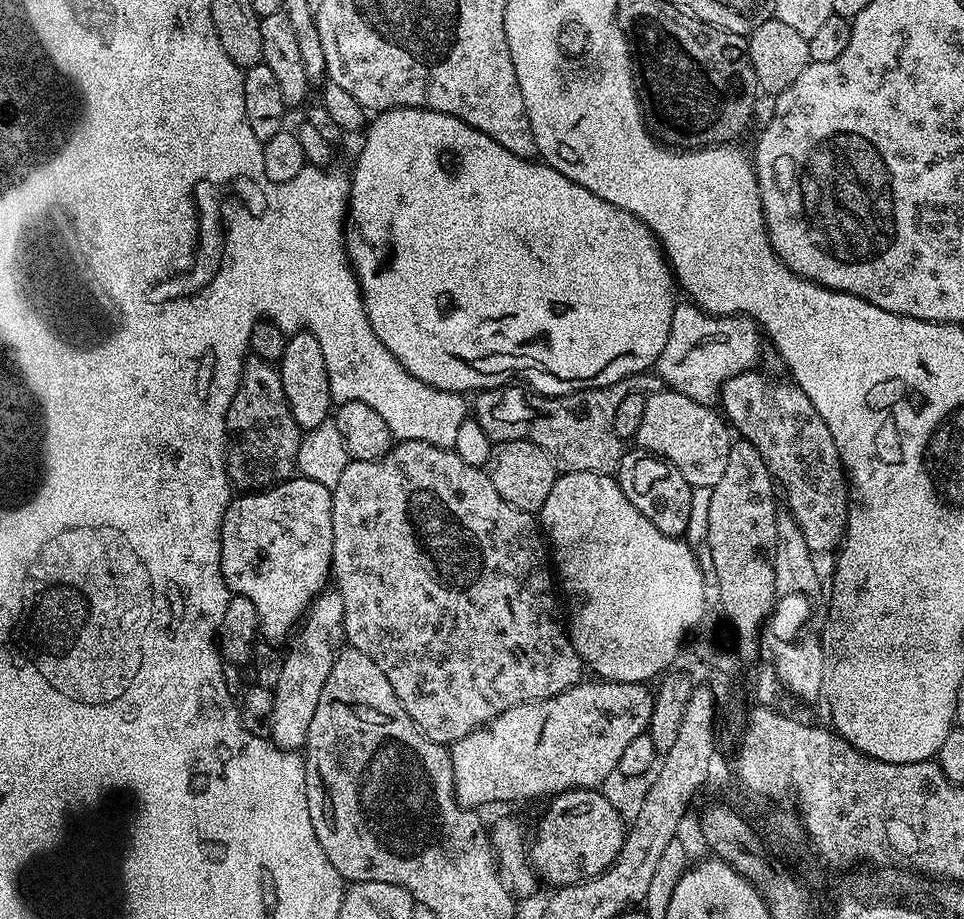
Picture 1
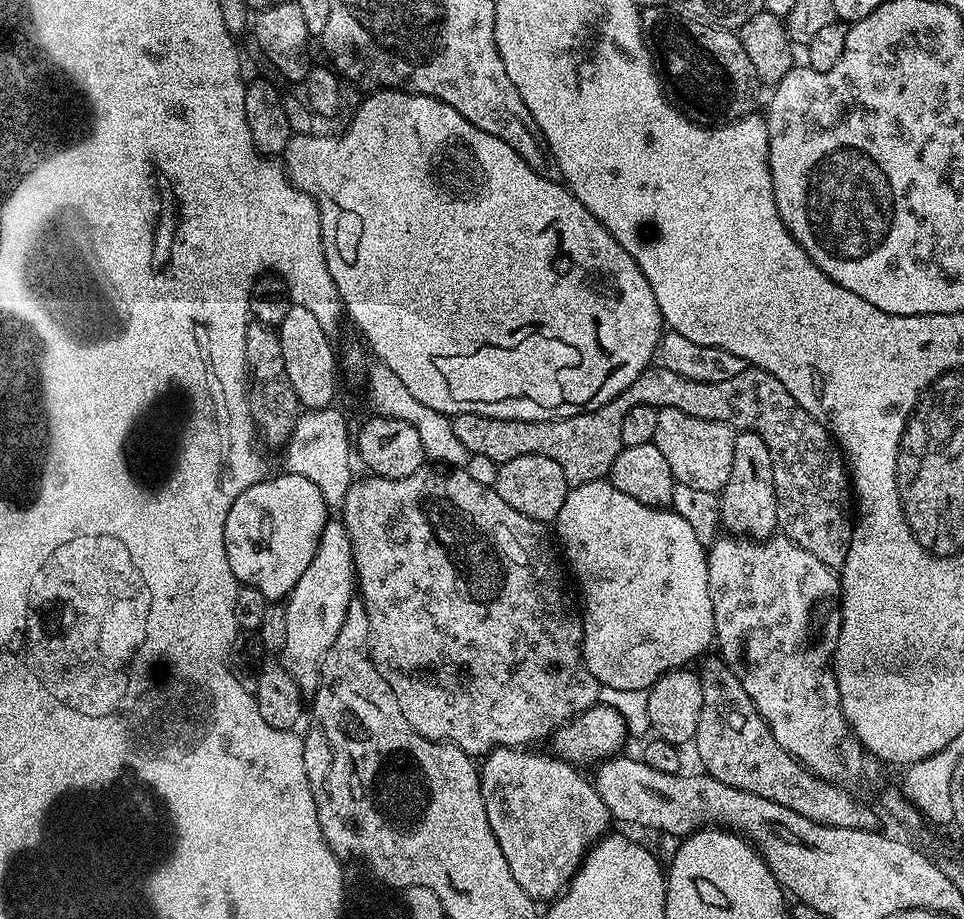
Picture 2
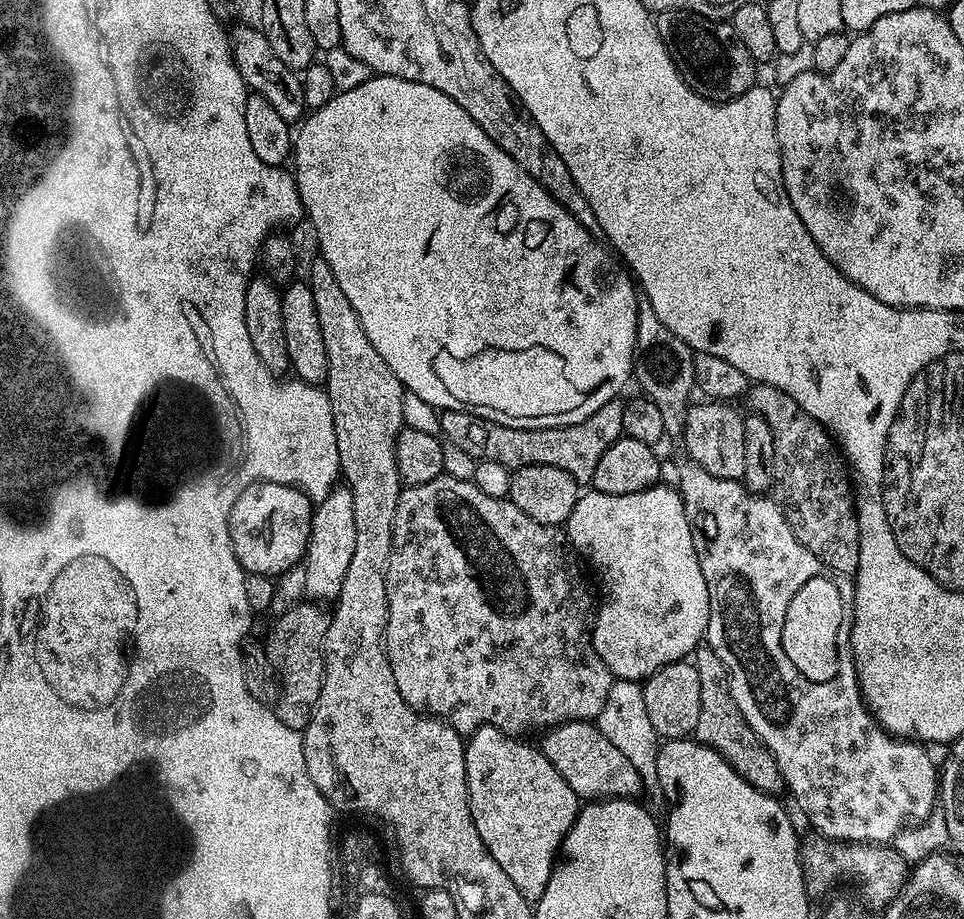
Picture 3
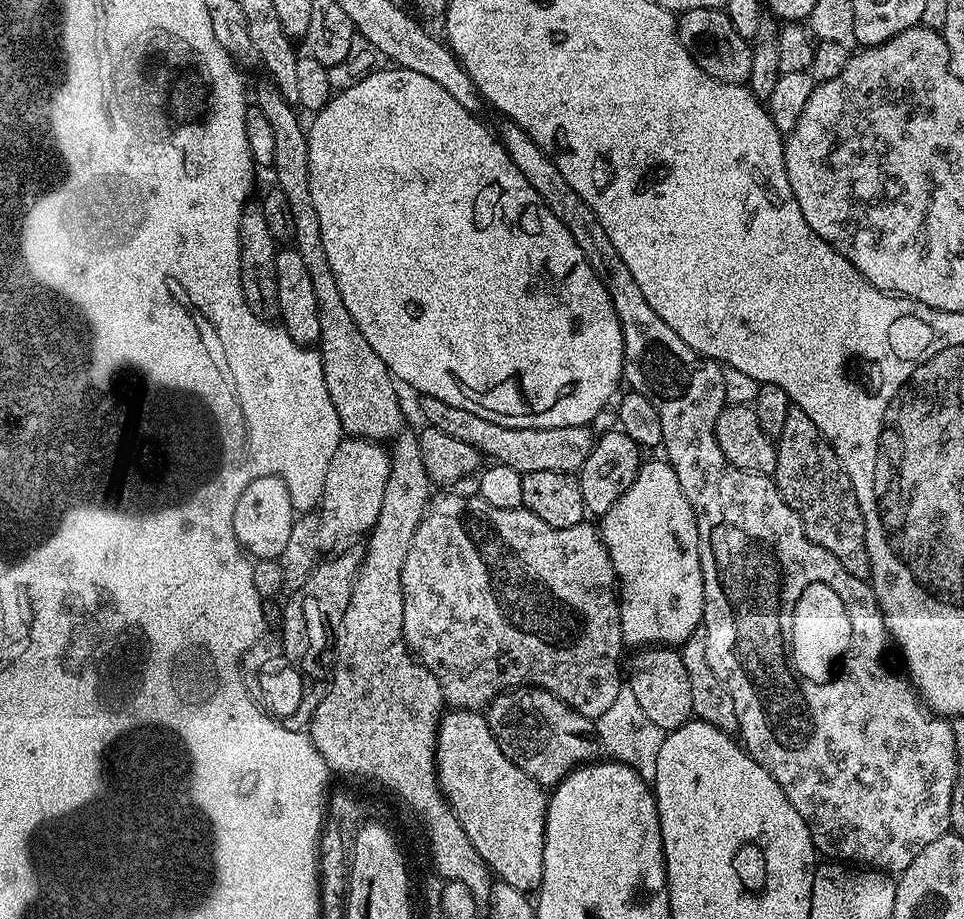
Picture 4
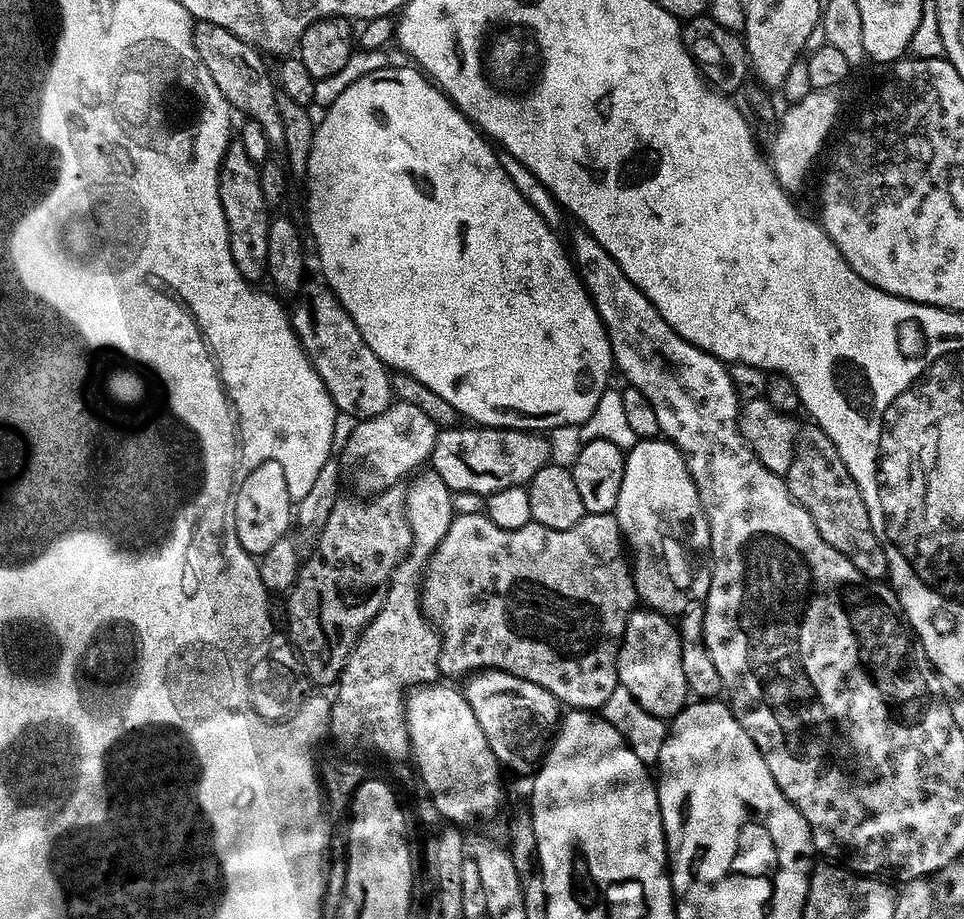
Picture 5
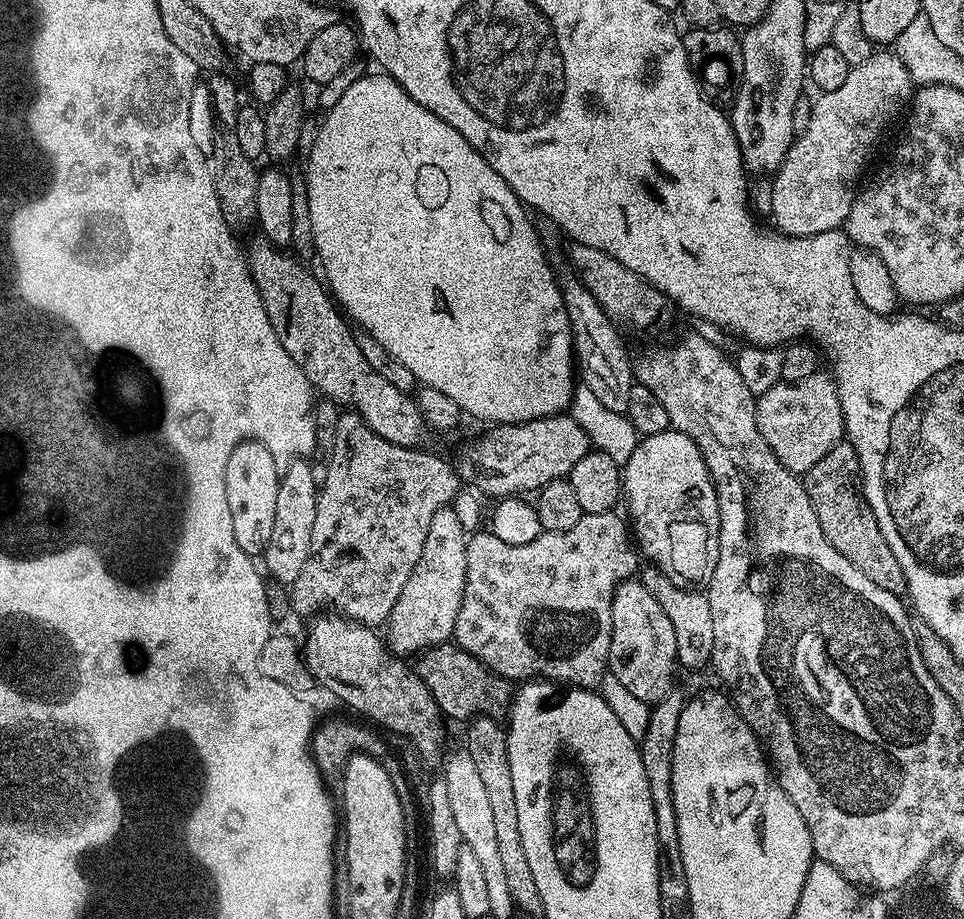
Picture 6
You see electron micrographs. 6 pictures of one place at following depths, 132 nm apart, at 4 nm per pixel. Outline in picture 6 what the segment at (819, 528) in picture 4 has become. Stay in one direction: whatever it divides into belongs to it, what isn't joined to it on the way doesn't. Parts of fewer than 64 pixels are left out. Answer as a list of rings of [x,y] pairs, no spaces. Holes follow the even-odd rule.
[[[841,442],[822,458],[810,466],[810,470],[803,473],[802,483],[806,494],[810,498],[810,506],[814,506],[814,514],[818,514],[818,526],[822,526],[822,534],[826,534],[826,542],[846,558],[870,582],[882,586],[882,590],[890,590],[890,594],[903,597],[907,593],[906,574],[902,574],[902,566],[898,566],[898,558],[894,558],[894,550],[882,538],[882,530],[878,530],[878,518],[868,505],[864,496],[864,489],[860,479],[860,463],[854,446]]]

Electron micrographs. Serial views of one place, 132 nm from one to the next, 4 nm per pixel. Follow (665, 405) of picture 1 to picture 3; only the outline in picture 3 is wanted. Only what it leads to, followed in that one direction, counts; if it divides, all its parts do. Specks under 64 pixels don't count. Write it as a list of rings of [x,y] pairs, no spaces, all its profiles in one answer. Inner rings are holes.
[[[728,402],[693,403],[684,413],[684,431],[682,441],[688,451],[687,459],[702,466],[714,478],[743,481],[746,470],[746,441],[743,434],[744,416],[736,413]]]

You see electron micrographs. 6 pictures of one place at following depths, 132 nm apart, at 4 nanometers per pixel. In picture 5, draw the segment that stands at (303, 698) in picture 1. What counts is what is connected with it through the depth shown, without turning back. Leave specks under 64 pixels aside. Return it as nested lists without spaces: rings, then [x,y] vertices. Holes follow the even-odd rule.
[[[396,400],[382,414],[353,425],[344,444],[343,459],[352,463],[352,480],[357,493],[375,494],[399,485],[403,476],[411,477],[432,459],[438,426],[423,410],[418,410],[418,406],[410,406],[410,402]]]

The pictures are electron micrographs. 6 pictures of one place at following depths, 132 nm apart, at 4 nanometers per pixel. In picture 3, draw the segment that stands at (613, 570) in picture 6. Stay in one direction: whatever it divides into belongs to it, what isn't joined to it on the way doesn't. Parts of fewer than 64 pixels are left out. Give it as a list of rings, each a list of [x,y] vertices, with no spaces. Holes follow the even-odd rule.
[[[441,474],[430,482],[405,487],[398,498],[398,510],[394,510],[392,553],[384,575],[388,603],[384,650],[388,654],[390,670],[394,670],[398,694],[402,694],[411,708],[444,720],[461,734],[471,734],[483,724],[509,734],[524,734],[520,732],[528,732],[531,728],[547,730],[571,720],[595,721],[602,706],[606,706],[606,694],[610,694],[614,677],[611,670],[600,661],[592,645],[594,596],[592,600],[587,582],[576,577],[571,559],[573,557],[570,555],[567,535],[557,525],[534,522],[530,514],[522,514],[522,510],[518,510],[518,506],[514,506],[511,500],[490,498],[490,494],[482,494],[482,490],[478,490],[478,486],[470,480]]]

